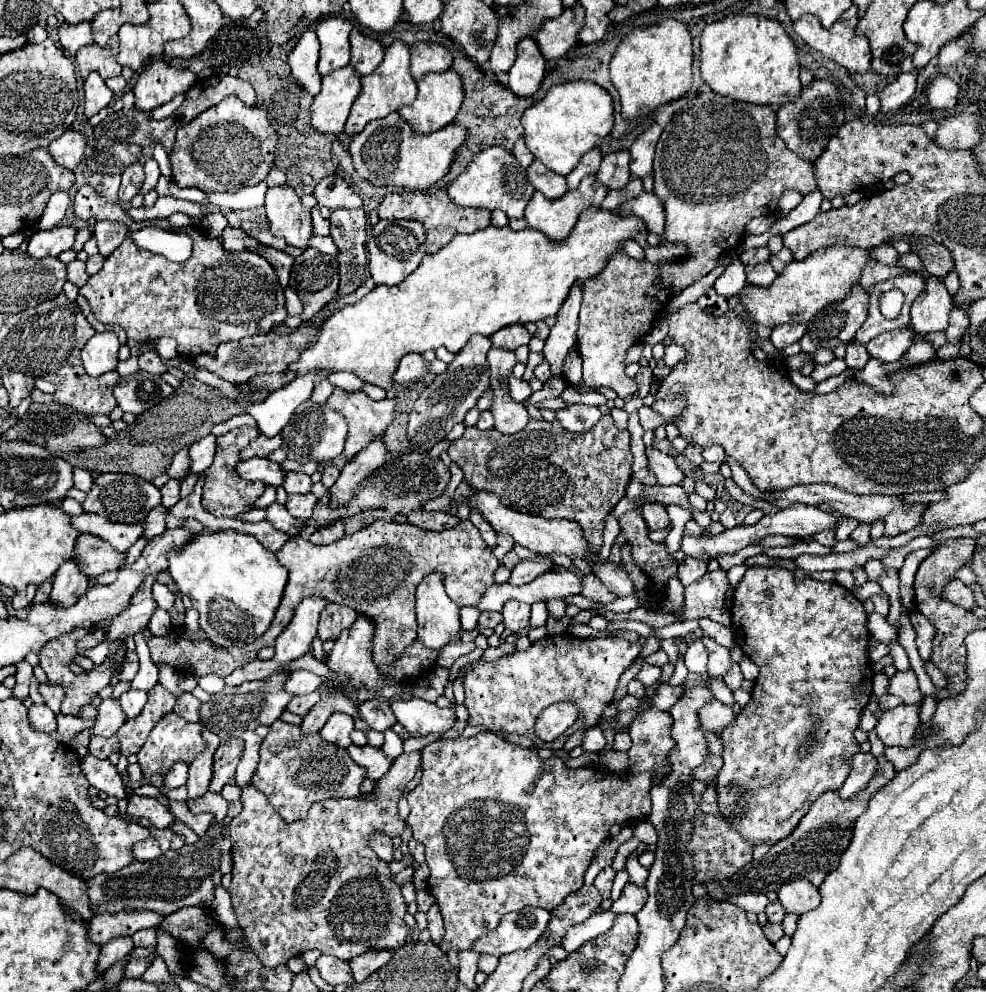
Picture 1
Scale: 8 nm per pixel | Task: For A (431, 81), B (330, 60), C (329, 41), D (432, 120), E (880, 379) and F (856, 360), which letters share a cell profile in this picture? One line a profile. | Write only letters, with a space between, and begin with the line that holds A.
A D
B C
E
F

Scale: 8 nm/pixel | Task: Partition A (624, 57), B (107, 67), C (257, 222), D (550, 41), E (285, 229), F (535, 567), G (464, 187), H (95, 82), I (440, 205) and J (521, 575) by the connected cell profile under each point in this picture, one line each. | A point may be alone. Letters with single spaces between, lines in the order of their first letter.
A
B
C
D
E
F J
G
H
I

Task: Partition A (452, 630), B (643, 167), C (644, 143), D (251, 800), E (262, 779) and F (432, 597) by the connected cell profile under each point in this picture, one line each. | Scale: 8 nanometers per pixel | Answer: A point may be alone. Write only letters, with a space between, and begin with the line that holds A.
A F
B C
D
E

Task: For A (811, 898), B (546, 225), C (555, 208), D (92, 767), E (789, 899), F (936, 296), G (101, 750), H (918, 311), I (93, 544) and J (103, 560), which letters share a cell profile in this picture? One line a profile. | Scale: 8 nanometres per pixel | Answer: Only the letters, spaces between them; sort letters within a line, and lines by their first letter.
A E
B C
D
F H
G
I J

